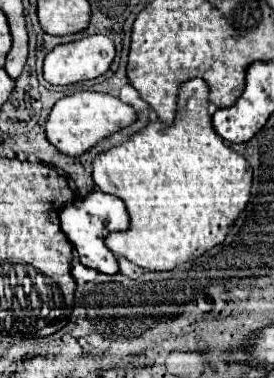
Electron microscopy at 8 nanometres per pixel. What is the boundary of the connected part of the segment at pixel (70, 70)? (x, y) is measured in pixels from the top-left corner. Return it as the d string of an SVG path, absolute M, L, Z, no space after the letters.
M94 34L94 36L86 36L82 40L76 40L76 42L58 44L44 58L44 78L46 78L46 82L58 84L58 86L76 84L82 80L92 80L110 68L114 54L116 54L114 42L112 42L112 38L108 38L104 34Z

